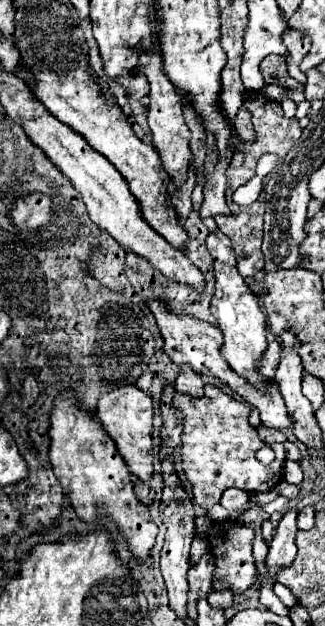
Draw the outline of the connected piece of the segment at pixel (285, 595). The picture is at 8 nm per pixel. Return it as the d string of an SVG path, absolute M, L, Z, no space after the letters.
M277 582L273 588L275 588L275 594L279 596L279 600L281 600L285 606L295 606L295 604L297 604L297 600L293 598L293 594L291 594L291 590L289 590L287 586L283 586L283 584Z

